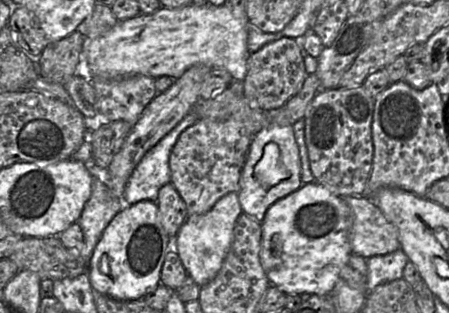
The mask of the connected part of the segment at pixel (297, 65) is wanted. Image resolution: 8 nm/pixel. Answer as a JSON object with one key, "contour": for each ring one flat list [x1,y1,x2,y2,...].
{"contour":[[287,37,269,42,257,52,250,54,243,80,244,96,249,103,264,110,277,109,295,96,308,76,304,65,304,54,306,53,300,41]]}

